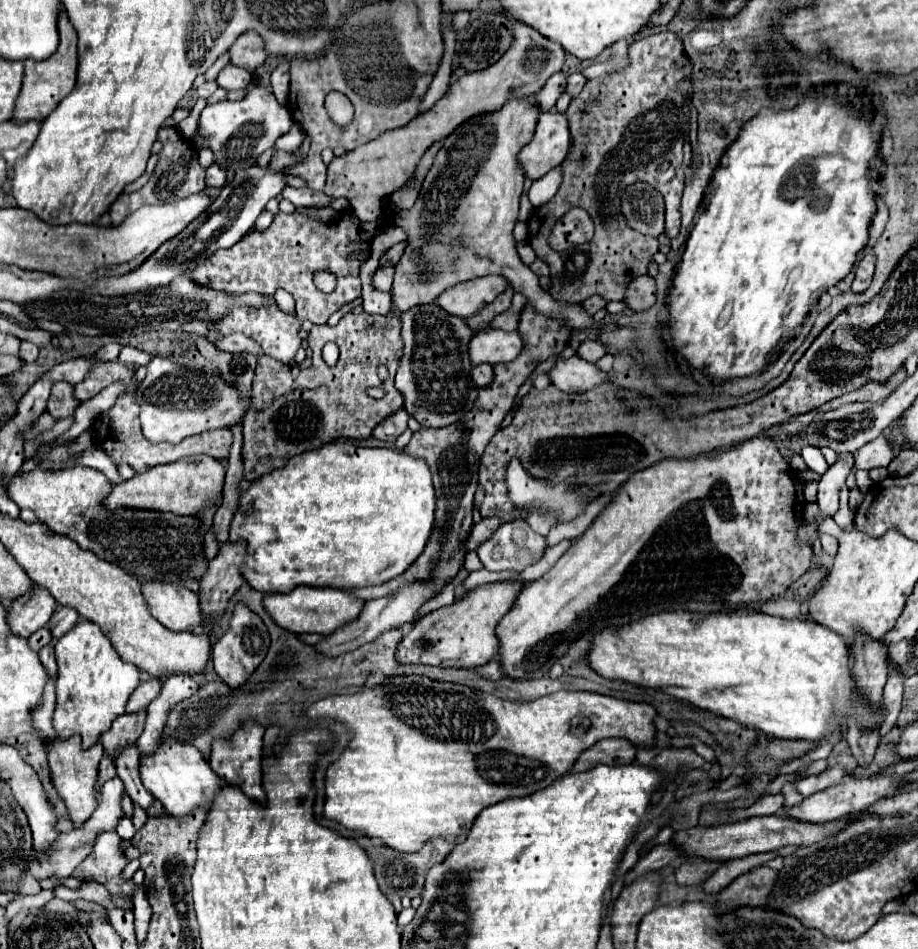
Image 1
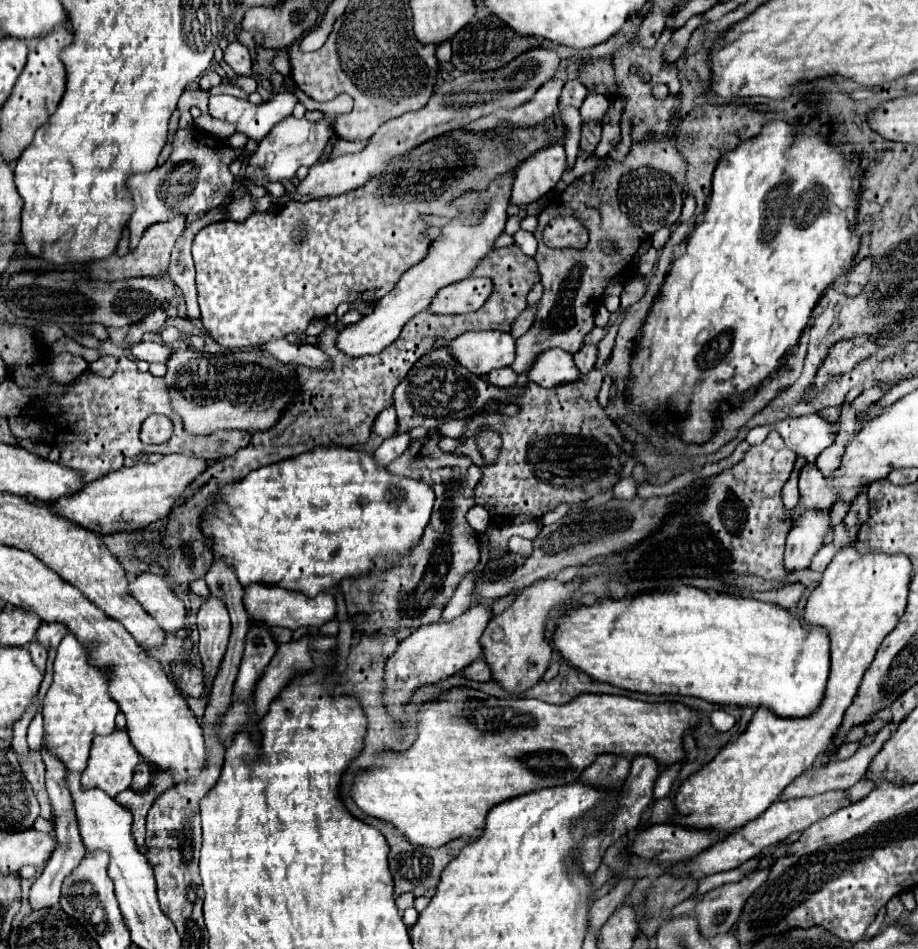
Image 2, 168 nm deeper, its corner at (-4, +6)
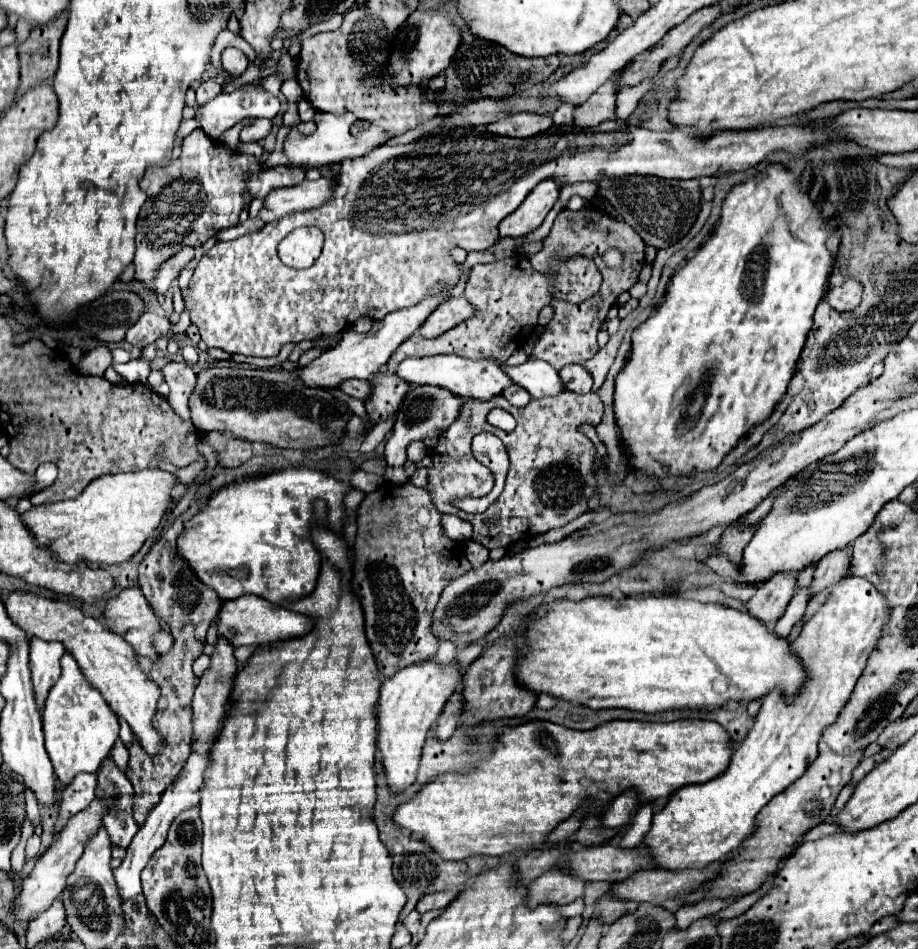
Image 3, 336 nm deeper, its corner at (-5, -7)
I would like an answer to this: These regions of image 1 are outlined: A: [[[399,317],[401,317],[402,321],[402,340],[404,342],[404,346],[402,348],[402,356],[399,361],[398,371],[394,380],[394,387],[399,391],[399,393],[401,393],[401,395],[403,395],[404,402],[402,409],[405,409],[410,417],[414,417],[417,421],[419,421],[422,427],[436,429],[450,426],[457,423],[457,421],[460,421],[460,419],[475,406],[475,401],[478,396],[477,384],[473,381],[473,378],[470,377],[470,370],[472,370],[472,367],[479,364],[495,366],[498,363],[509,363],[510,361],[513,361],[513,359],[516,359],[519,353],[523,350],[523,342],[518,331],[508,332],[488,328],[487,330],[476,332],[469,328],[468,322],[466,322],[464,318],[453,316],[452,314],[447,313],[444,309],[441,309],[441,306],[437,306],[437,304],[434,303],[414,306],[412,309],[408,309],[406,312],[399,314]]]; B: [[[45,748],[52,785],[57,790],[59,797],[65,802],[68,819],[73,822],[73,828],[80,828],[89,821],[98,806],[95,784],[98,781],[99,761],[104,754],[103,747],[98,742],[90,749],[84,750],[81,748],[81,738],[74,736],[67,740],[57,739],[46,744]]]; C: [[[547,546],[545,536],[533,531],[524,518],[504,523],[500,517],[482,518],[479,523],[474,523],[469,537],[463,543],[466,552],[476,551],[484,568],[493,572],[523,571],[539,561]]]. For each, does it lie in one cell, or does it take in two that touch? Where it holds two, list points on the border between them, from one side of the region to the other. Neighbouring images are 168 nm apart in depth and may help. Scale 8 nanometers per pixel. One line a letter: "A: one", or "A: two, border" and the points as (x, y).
A: two, border (475, 331), (467, 345), (468, 358), (473, 365)
B: one
C: two, border (504, 523), (490, 536), (476, 550)

